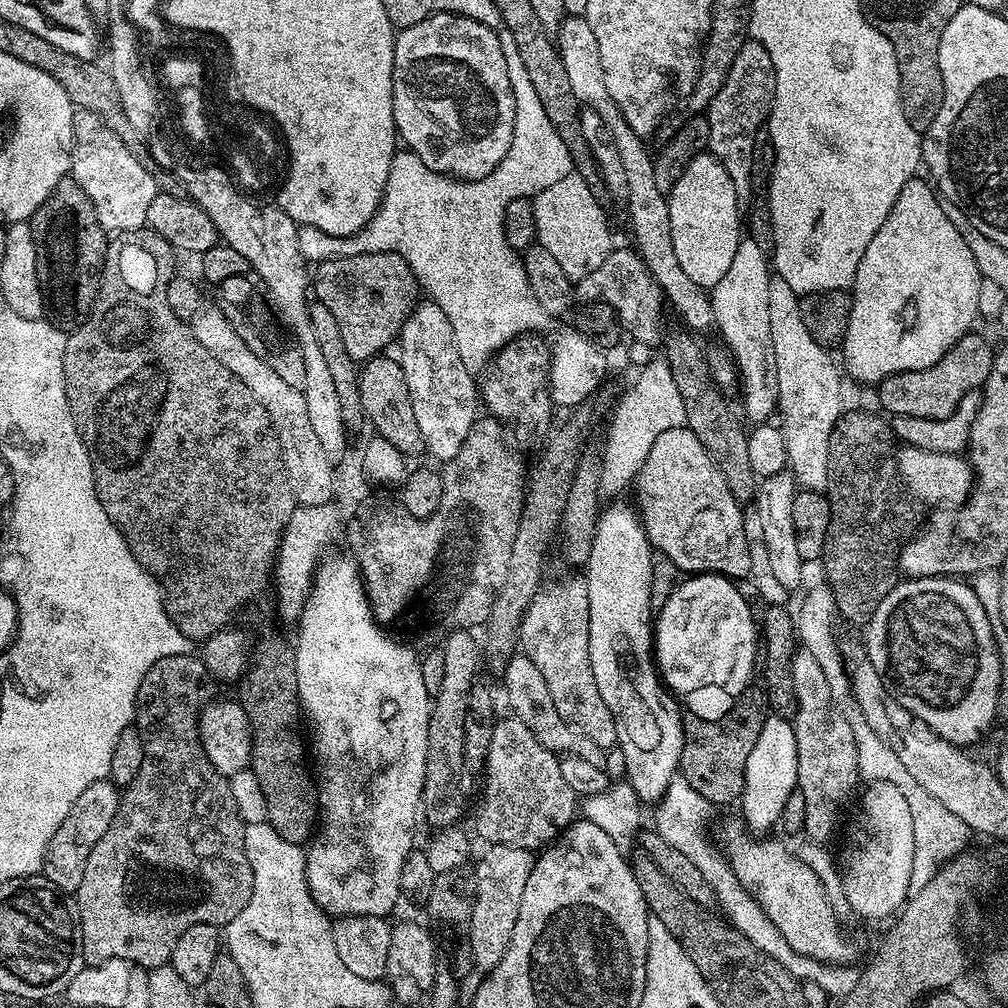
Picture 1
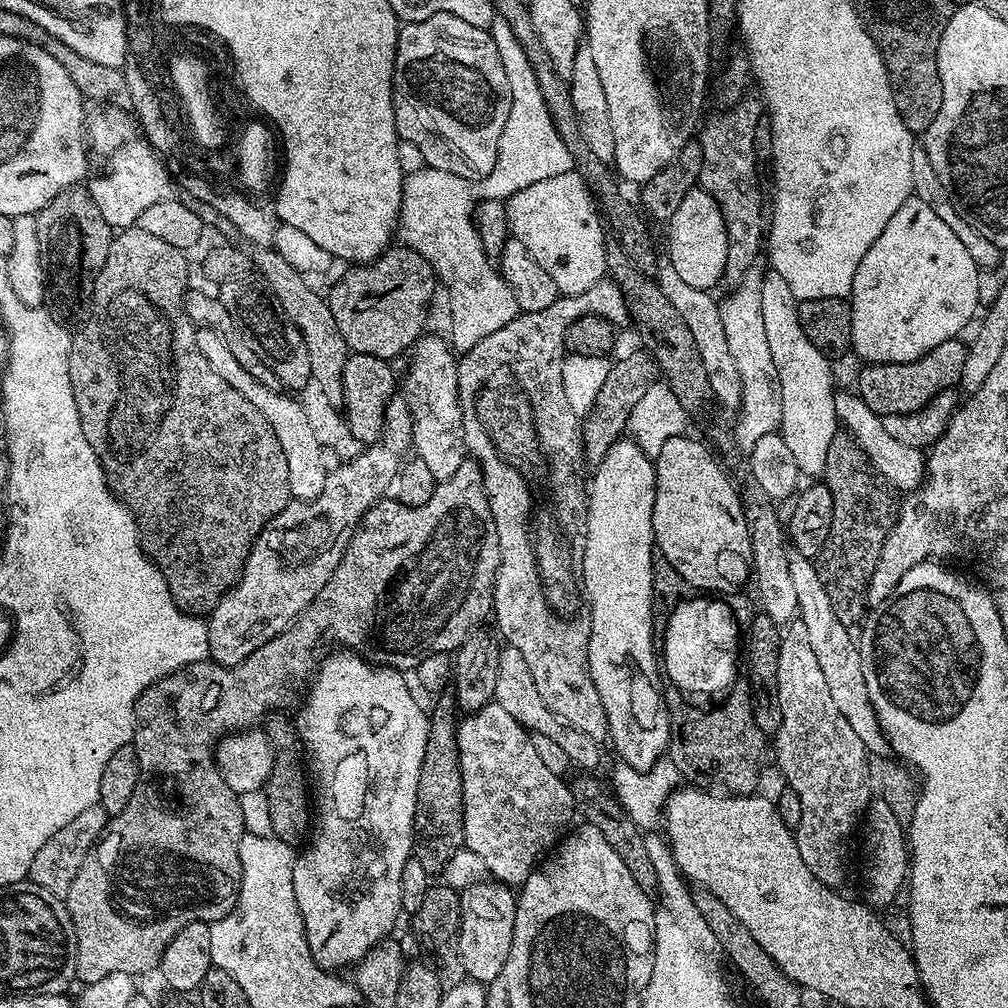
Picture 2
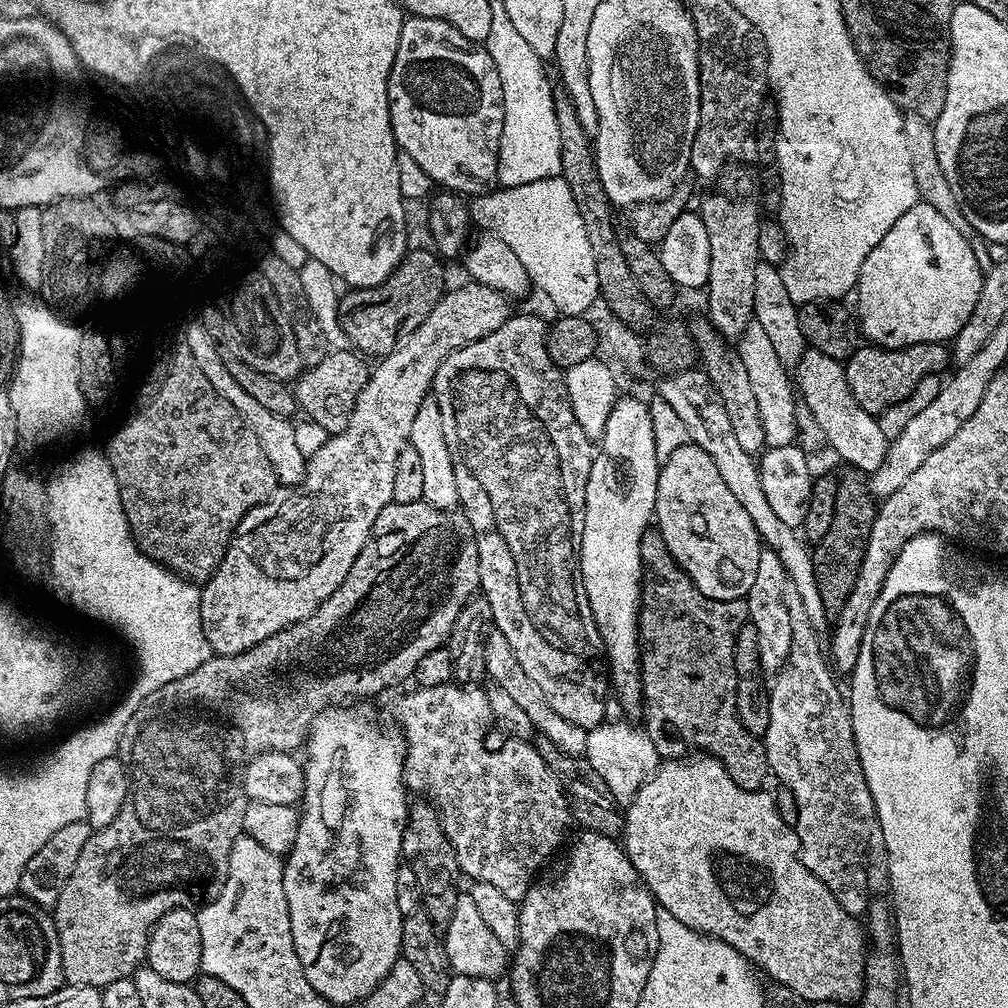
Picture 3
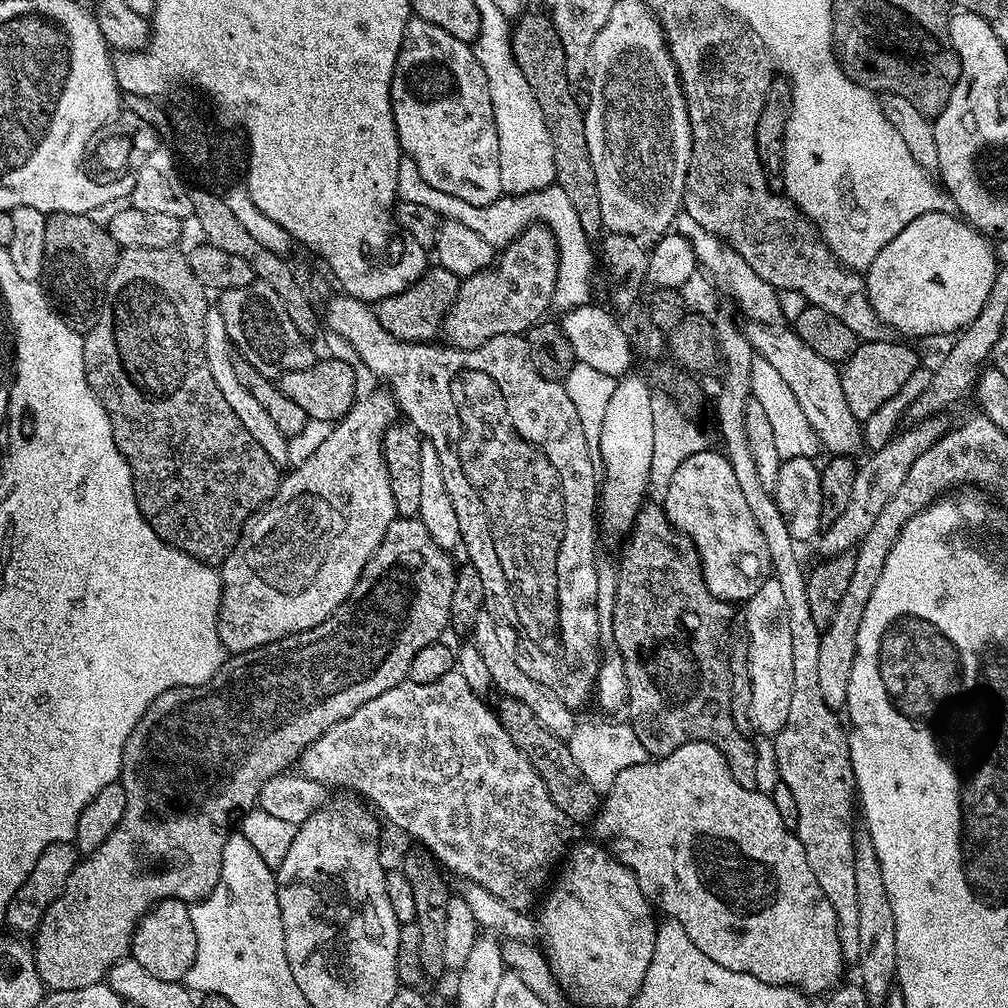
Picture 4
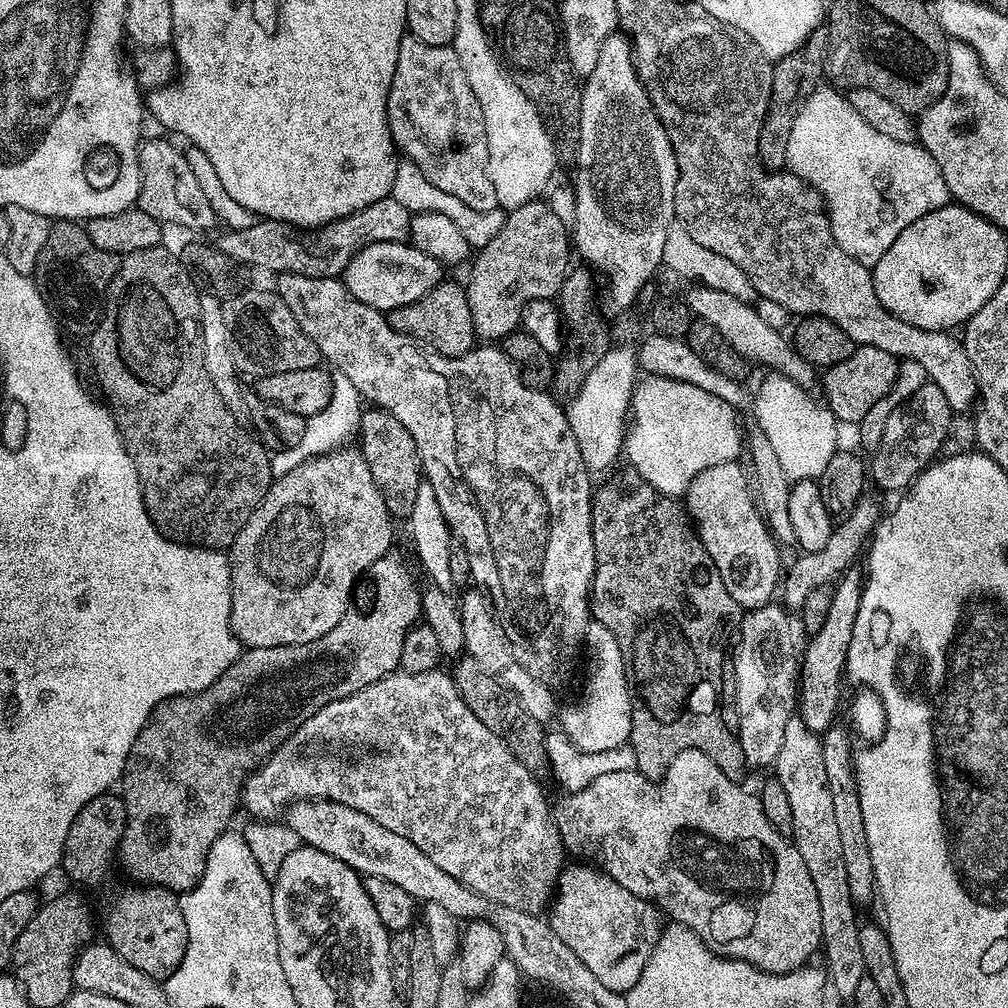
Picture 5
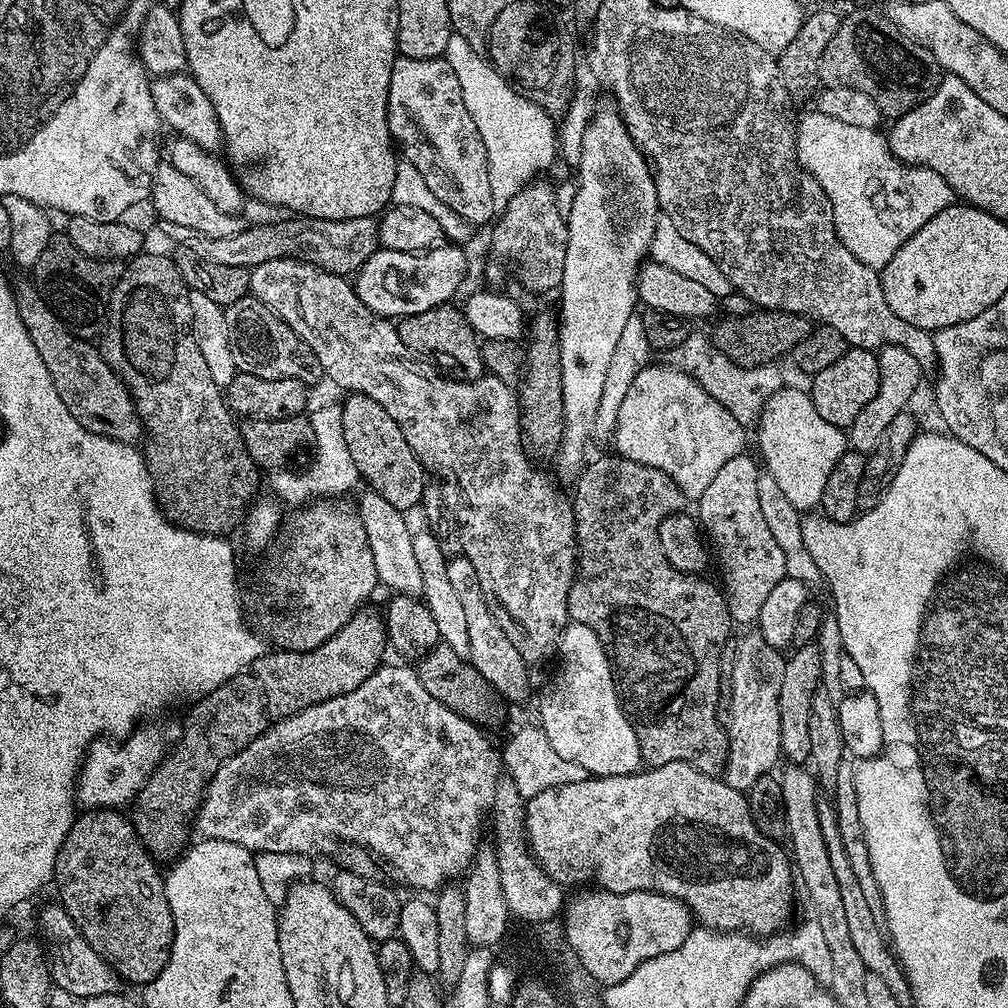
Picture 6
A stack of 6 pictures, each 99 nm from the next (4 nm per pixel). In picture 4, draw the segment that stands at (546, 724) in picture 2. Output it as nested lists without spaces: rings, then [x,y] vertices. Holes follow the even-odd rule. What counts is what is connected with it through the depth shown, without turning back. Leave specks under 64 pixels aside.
[[[484,610],[476,618],[475,625],[470,632],[470,640],[476,645],[478,653],[486,662],[487,669],[490,670],[495,691],[498,690],[500,694],[514,698],[518,702],[526,702],[526,706],[534,710],[534,718],[538,718],[538,722],[542,722],[542,726],[546,726],[550,734],[561,738],[570,736],[578,723],[577,713],[567,708],[550,690],[546,690],[546,686],[534,682],[534,678],[530,678],[530,674],[526,674],[522,666],[518,666],[516,635],[508,624],[493,615],[491,611]]]

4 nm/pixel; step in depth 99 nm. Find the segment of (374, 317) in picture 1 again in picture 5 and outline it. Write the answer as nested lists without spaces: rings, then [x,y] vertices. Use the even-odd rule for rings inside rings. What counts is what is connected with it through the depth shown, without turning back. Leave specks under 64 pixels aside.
[[[451,278],[441,280],[434,290],[430,290],[430,294],[418,298],[418,302],[398,306],[387,313],[387,317],[395,332],[442,356],[461,356],[478,344],[467,287],[463,283],[455,284]]]

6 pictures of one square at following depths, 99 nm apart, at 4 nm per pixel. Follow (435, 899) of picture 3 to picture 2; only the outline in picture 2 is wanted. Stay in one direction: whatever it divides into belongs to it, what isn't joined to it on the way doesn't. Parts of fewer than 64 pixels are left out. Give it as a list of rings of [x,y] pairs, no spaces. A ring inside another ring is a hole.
[[[448,716],[431,717],[428,726],[426,754],[422,758],[422,774],[418,778],[418,802],[414,814],[412,850],[414,858],[426,866],[430,874],[443,873],[446,862],[464,847],[464,799],[460,755],[456,745],[456,724]]]

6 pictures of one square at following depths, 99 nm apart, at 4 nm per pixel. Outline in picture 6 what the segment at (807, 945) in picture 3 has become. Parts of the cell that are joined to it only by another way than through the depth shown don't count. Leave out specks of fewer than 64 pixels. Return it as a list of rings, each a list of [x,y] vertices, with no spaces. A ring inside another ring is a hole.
[[[670,762],[666,766],[634,772],[630,776],[587,776],[580,782],[547,788],[527,799],[524,827],[533,856],[542,865],[544,872],[563,887],[591,886],[606,892],[657,892],[663,896],[673,896],[675,900],[682,901],[693,917],[703,916],[708,924],[717,924],[717,927],[751,926],[761,934],[779,932],[785,927],[784,919],[787,918],[788,907],[792,904],[792,880],[794,884],[794,864],[789,853],[785,849],[783,852],[777,841],[755,825],[745,793],[734,790],[722,778],[699,772],[686,762]]]

